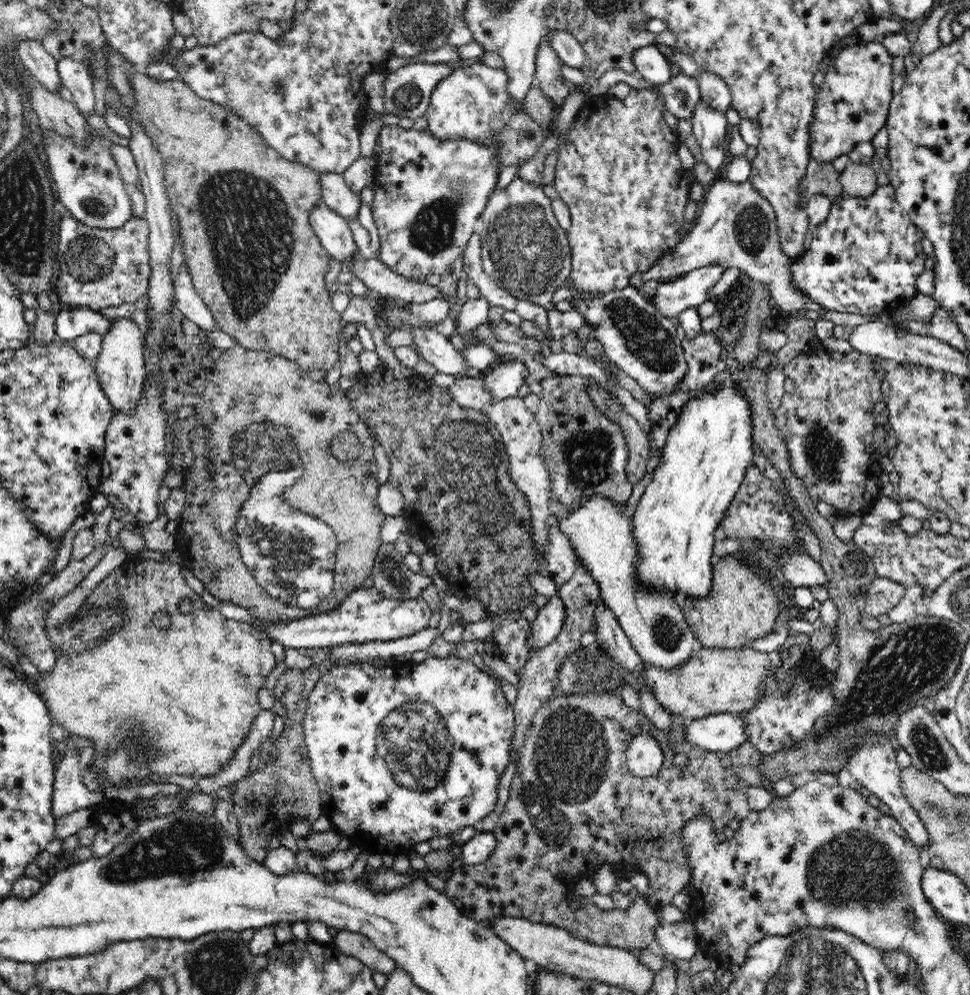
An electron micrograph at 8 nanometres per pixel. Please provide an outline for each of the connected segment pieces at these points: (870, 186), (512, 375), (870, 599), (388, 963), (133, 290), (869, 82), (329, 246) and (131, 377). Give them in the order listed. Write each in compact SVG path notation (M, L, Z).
M852 162L840 172L840 182L846 195L868 197L876 190L878 180L871 164Z
M506 358L481 377L485 388L494 397L494 403L496 403L506 398L517 397L518 388L524 384L527 375L528 371L524 363Z
M875 577L871 584L864 588L864 592L860 591L860 597L864 602L861 612L875 618L886 614L904 598L904 594L904 585L892 581L890 577Z
M340 931L331 941L333 946L340 949L348 956L356 957L362 961L373 972L380 972L386 976L396 968L396 961L376 948L376 945L359 932Z
M68 215L60 220L58 233L58 308L100 311L102 308L135 303L149 292L152 269L148 254L149 224L146 219L132 218L120 228L101 229L89 227Z
M877 39L866 42L861 40L853 46L844 47L834 62L824 73L824 82L817 88L817 99L813 105L813 113L809 122L809 158L820 163L832 162L838 156L848 155L852 148L860 142L871 142L874 135L887 124L888 110L890 108L892 95L892 80L895 74L892 71L893 57L888 49Z
M320 204L311 213L311 224L332 260L340 264L343 270L350 271L349 261L359 250L354 243L348 221L336 212L332 212L325 204Z
M130 317L112 320L110 331L103 337L100 354L94 360L95 375L113 411L135 412L139 406L148 373L143 357L144 340L138 325Z

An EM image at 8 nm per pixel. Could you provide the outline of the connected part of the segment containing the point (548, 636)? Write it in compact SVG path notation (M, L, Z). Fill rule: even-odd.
M558 595L549 597L532 622L532 633L528 636L528 643L536 650L544 648L560 634L564 620L566 620L564 601Z

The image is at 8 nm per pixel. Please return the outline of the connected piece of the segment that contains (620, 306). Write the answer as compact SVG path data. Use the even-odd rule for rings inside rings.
M629 286L595 300L569 301L586 322L593 324L595 332L591 339L604 345L607 358L635 380L650 398L668 397L676 392L676 384L688 372L683 342L676 336L676 321L660 314L640 290Z

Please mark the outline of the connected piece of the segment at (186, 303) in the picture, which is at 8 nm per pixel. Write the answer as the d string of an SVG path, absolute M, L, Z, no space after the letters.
M186 261L180 266L180 272L178 272L178 276L174 276L173 282L176 308L186 316L186 319L198 324L208 333L219 331L214 315L194 289Z

